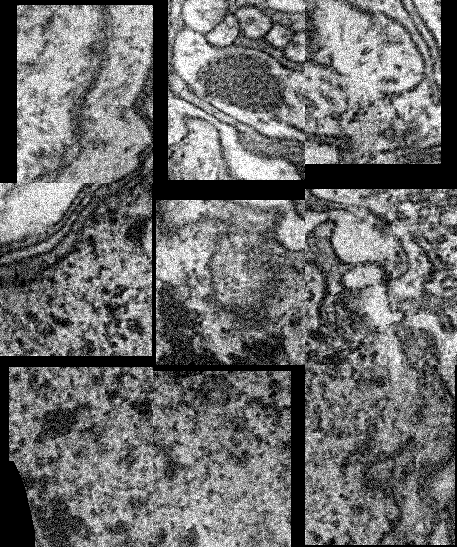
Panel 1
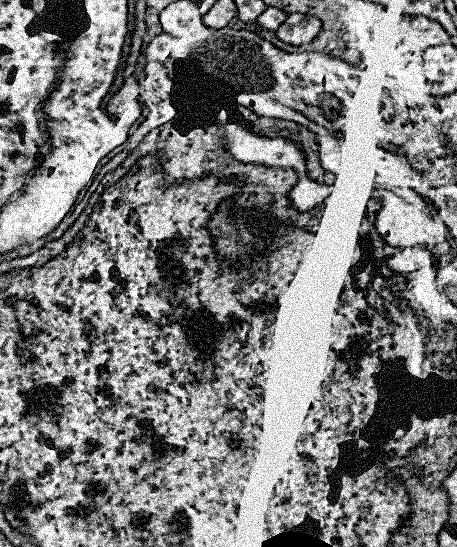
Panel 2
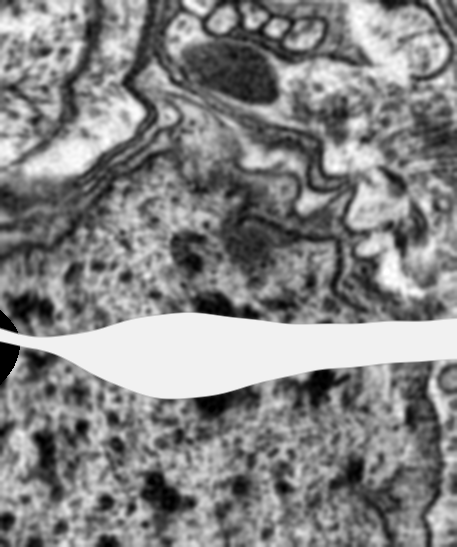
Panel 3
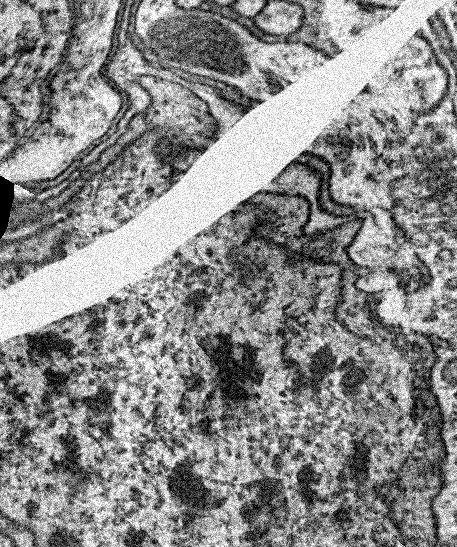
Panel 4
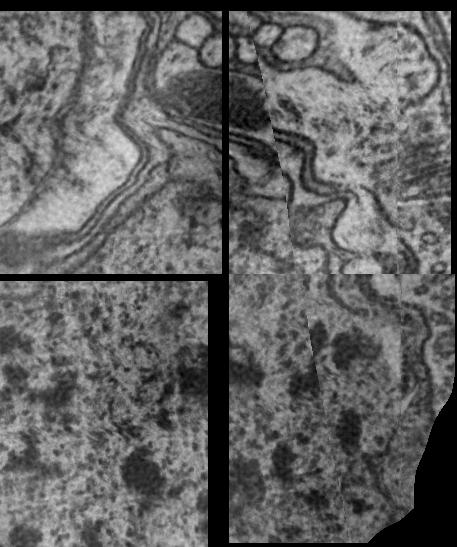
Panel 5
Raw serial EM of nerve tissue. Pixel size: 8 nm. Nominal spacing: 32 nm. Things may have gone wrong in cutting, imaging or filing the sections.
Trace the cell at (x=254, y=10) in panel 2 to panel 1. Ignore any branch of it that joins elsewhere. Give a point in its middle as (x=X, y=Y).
(x=254, y=24)

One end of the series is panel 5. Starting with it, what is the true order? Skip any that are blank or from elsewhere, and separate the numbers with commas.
5, 4, 3, 2, 1

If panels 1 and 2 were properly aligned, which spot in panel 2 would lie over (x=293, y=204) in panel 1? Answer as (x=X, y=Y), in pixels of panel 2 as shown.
(x=304, y=167)

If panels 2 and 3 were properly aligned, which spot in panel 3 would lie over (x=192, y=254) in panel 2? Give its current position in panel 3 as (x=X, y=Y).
(x=206, y=250)

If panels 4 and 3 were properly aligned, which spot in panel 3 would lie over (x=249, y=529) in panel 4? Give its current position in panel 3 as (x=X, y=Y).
(x=221, y=527)

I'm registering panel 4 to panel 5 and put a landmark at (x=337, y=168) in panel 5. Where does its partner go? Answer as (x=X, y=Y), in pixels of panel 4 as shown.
(x=354, y=187)

